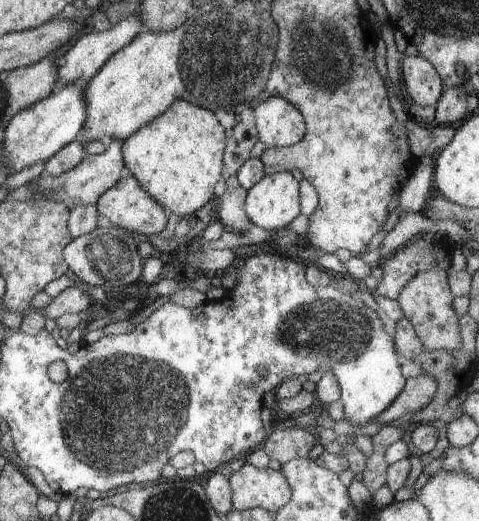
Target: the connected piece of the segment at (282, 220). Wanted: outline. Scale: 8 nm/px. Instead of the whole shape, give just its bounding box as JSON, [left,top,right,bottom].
[245,171,299,230]

